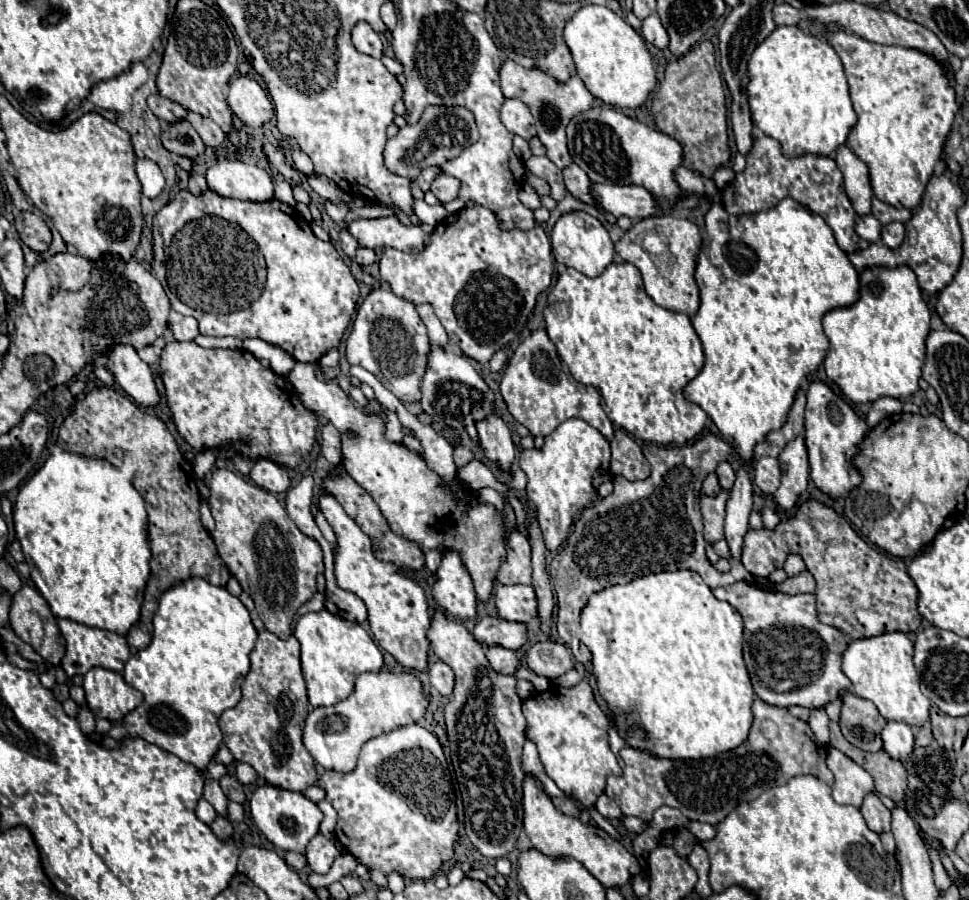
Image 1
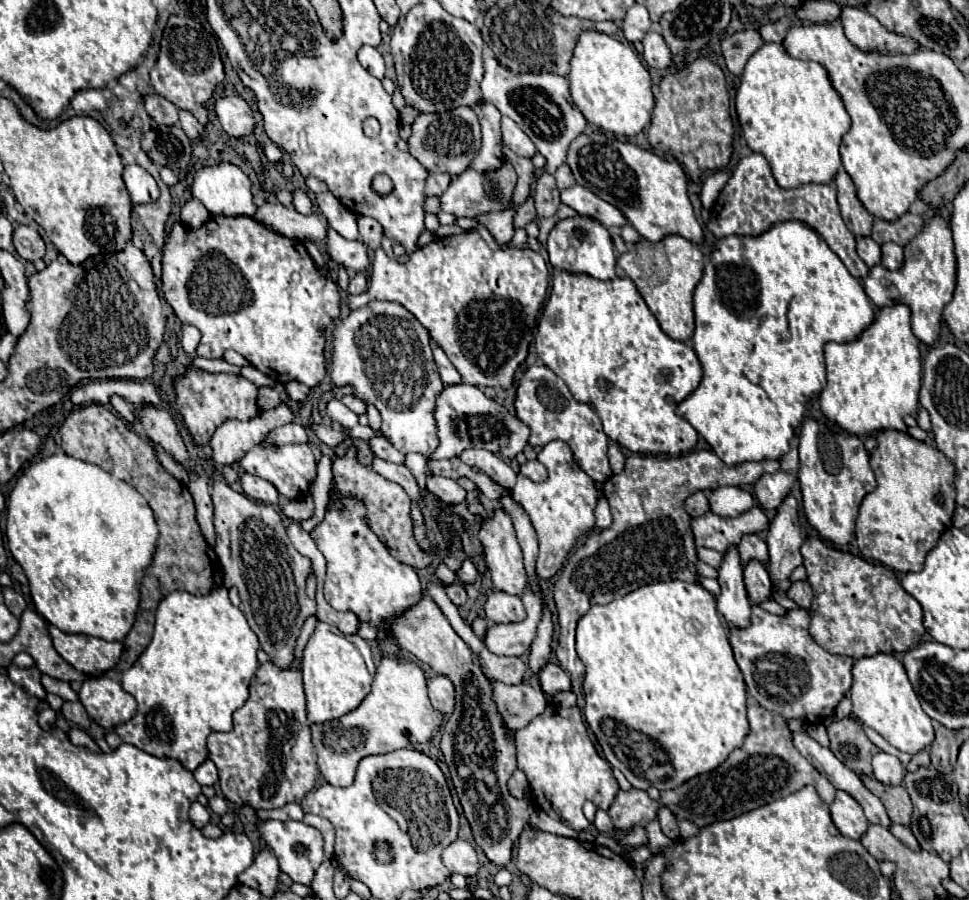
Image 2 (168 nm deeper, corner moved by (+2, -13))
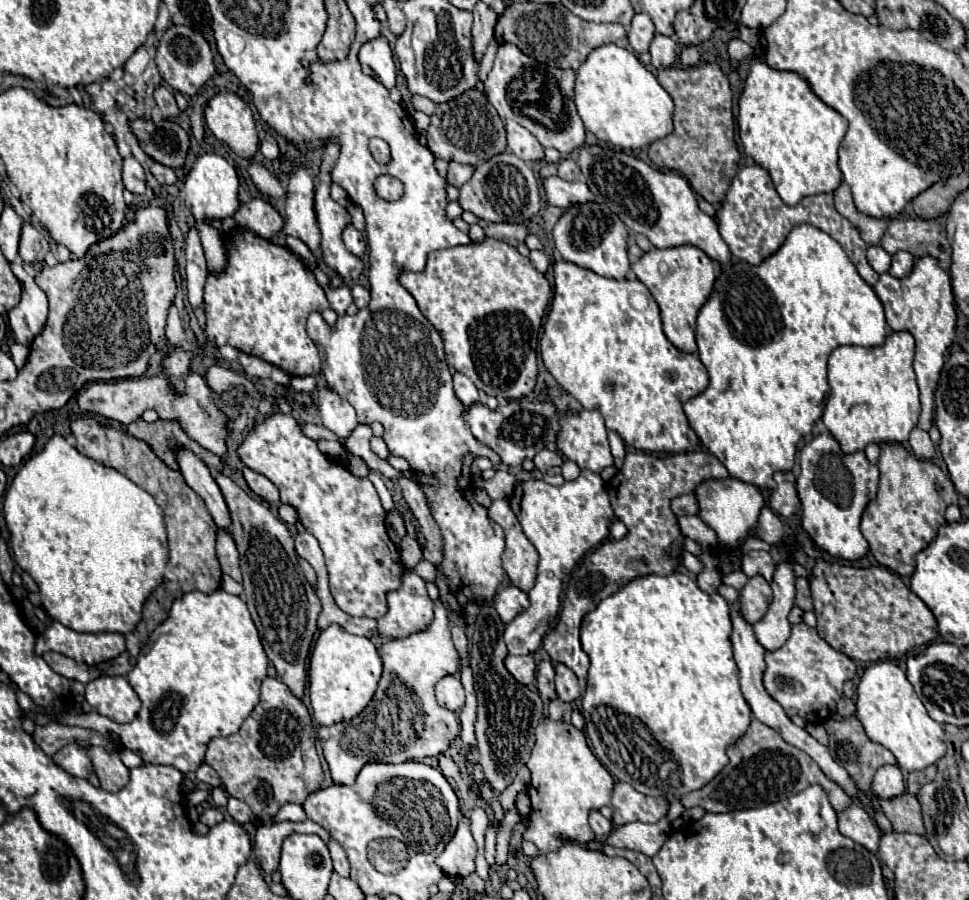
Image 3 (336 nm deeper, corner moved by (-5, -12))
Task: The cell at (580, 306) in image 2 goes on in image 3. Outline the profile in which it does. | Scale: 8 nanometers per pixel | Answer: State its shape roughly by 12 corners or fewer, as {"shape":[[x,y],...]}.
{"shape":[[554,262],[539,349],[628,446],[700,444],[708,372],[642,282]]}

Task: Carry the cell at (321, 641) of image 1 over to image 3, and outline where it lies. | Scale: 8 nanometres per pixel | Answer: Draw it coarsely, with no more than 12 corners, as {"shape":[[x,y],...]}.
{"shape":[[332,624],[310,654],[320,726],[352,720],[382,674],[376,646]]}

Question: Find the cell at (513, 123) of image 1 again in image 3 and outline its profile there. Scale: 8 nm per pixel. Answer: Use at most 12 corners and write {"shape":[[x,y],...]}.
{"shape":[[506,120],[508,152],[524,162],[544,158],[542,144],[518,122]]}

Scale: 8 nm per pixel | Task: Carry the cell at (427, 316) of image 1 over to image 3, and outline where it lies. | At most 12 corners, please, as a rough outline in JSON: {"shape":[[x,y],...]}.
{"shape":[[454,374],[454,392],[468,408],[480,402],[478,388],[464,374]]}

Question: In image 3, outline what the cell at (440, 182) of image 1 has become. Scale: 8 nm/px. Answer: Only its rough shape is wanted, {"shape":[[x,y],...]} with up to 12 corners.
{"shape":[[510,152],[476,166],[460,206],[524,224],[540,210],[534,170]]}

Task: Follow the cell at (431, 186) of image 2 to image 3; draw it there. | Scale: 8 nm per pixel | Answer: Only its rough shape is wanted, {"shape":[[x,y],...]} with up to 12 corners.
{"shape":[[450,162],[448,184],[460,188],[474,166]]}

